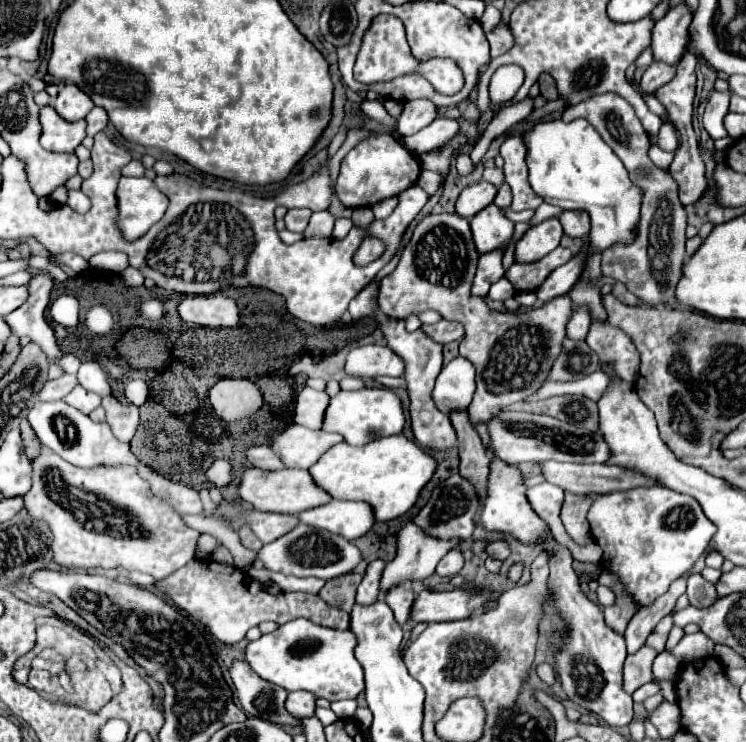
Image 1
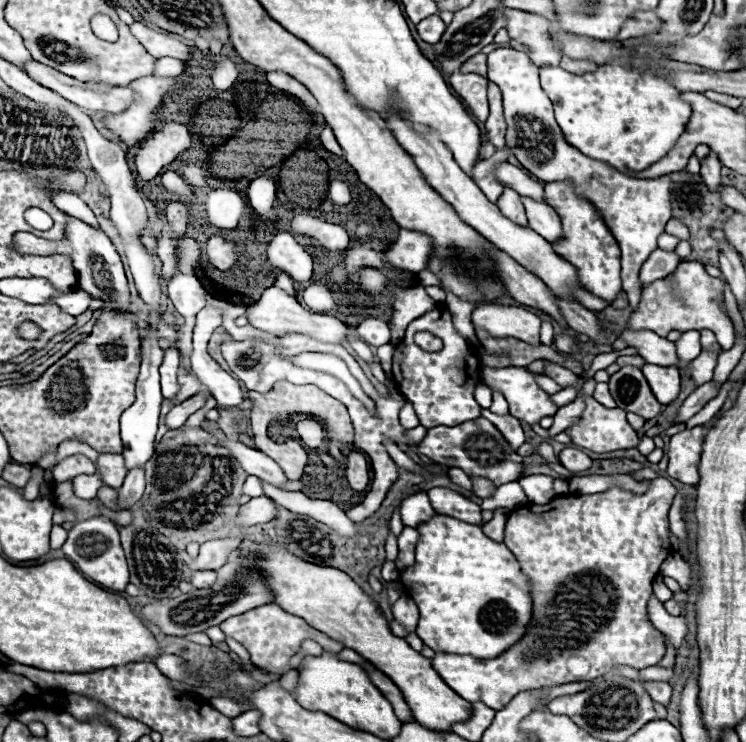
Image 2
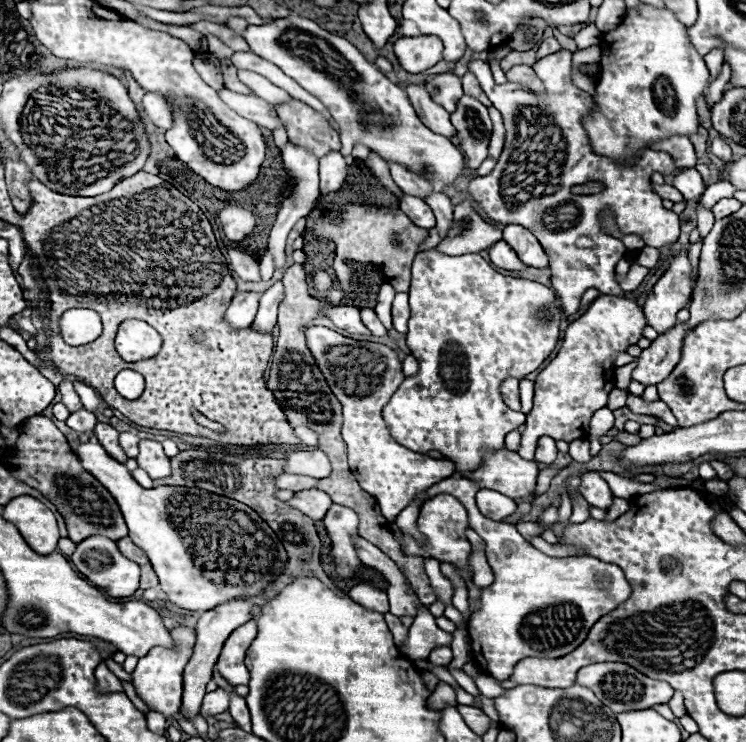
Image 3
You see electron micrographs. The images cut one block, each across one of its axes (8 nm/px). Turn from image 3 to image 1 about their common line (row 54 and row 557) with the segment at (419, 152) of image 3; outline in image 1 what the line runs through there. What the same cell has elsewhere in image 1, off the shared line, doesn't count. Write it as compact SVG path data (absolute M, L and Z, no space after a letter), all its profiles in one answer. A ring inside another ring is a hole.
M298 524L286 536L262 546L262 550L258 552L258 560L264 564L264 568L268 568L272 572L292 574L298 578L312 576L312 578L332 580L336 576L352 572L360 564L362 554L350 540L346 540L340 534L332 534L332 532L322 530L322 528Z

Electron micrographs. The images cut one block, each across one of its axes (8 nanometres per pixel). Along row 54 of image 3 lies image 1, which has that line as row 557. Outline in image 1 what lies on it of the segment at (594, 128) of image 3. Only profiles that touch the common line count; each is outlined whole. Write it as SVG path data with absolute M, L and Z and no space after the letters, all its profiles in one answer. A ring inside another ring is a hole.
M632 488L602 494L588 510L594 540L604 550L600 564L614 572L634 598L636 610L650 606L670 584L684 576L706 552L716 526L704 516L700 504L670 488Z

